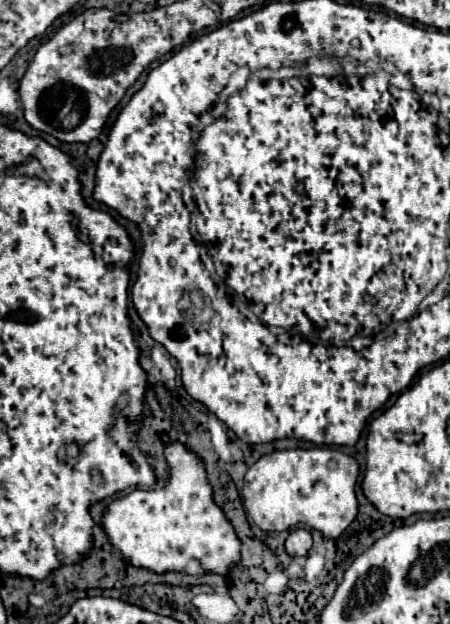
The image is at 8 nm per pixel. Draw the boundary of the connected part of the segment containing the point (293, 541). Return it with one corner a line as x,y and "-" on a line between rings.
305,528
293,530
285,542
285,550
291,556
305,556
311,550
311,546
313,546
313,538
311,538
311,532

